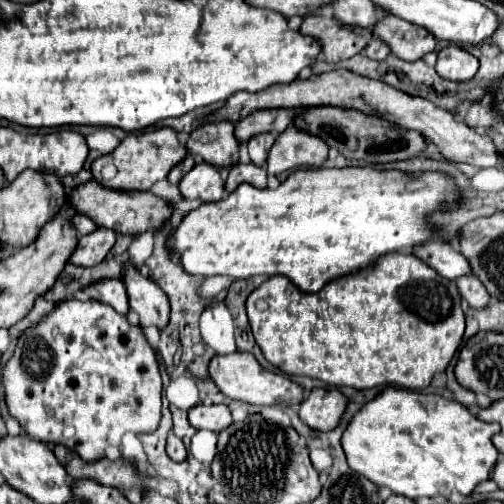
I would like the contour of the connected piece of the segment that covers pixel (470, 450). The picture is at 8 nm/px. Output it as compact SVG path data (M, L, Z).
M388 386L352 416L340 442L348 466L376 486L388 486L394 494L408 498L448 498L452 492L468 496L478 482L490 478L498 460L498 450L490 438L498 430L498 424L474 418L458 402Z

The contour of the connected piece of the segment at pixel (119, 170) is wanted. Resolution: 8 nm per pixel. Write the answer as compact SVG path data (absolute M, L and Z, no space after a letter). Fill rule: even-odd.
M154 128L140 134L128 134L110 154L100 156L92 162L92 176L106 188L112 190L150 190L152 184L166 178L172 166L186 156L186 148L172 128Z

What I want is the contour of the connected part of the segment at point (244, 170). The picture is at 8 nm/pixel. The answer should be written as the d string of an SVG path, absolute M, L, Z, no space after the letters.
M242 162L234 164L230 174L228 174L224 188L226 188L226 192L234 192L236 186L242 184L242 182L248 182L256 188L266 188L266 170L252 164L252 162L250 164L242 164Z

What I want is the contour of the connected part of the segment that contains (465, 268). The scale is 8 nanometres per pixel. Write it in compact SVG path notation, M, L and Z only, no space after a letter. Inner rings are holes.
M426 242L426 246L418 246L418 250L412 250L412 254L444 278L456 280L458 276L470 274L468 260L460 254L458 248L446 246L446 242Z

